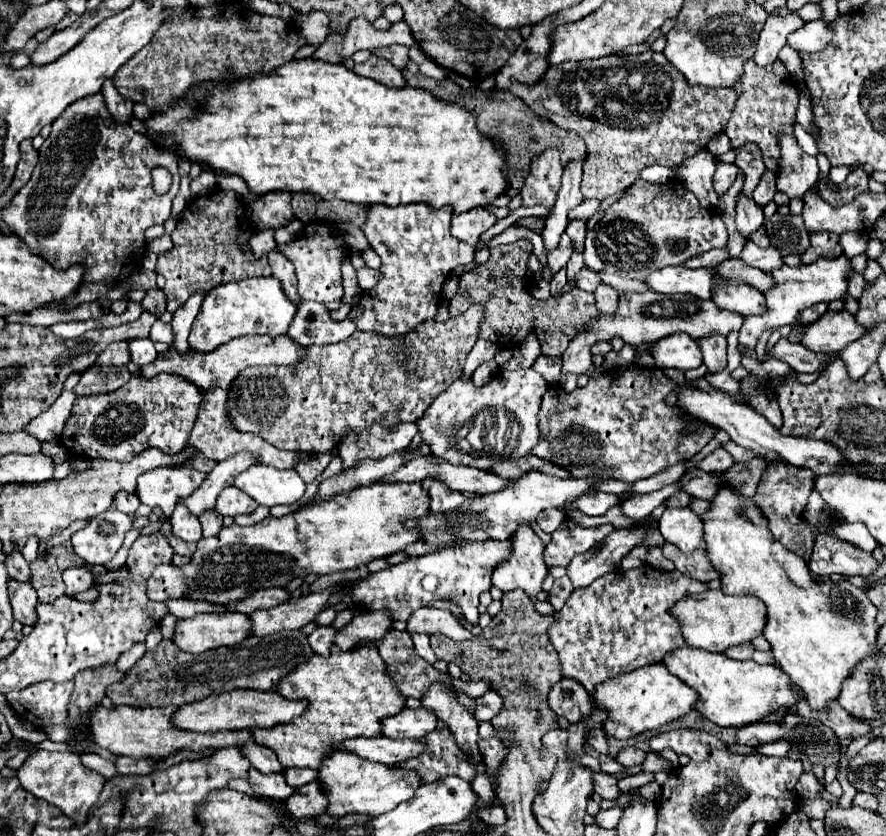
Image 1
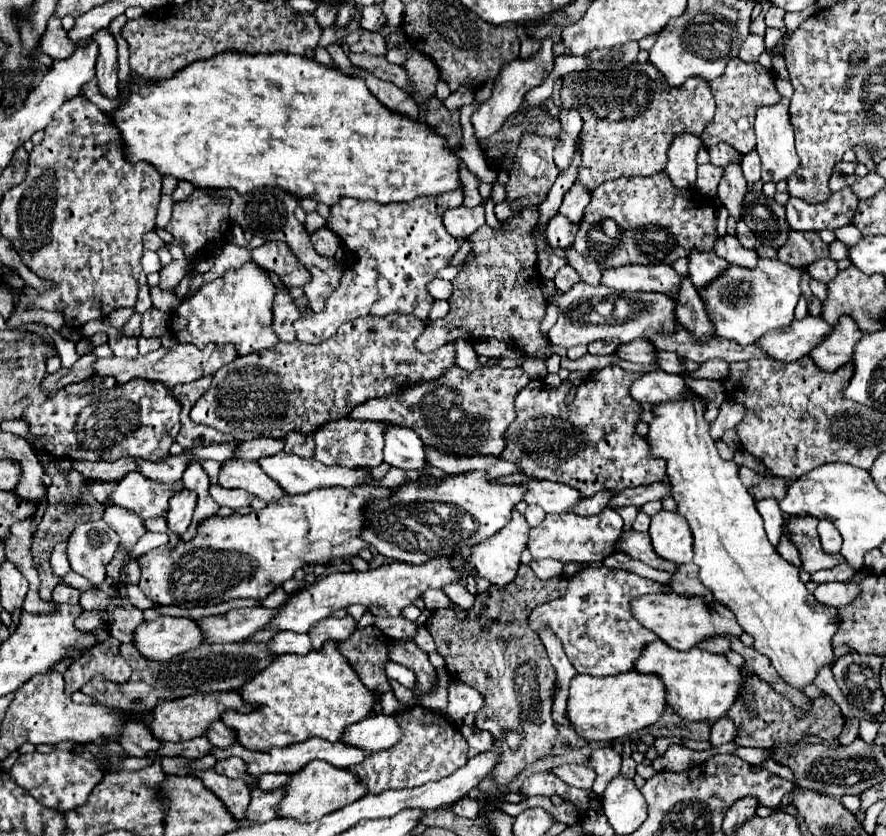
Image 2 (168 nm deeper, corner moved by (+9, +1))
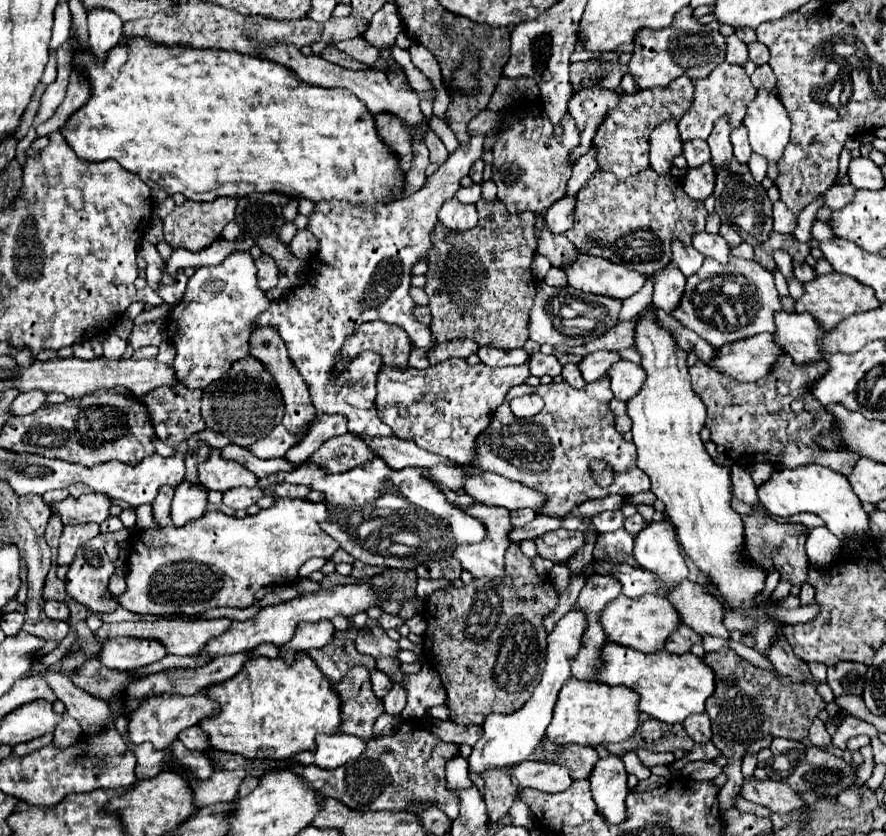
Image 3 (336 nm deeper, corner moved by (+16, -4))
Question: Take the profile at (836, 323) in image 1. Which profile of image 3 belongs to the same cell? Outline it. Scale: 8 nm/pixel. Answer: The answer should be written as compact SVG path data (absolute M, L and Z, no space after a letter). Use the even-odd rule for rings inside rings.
M760 333L756 337L748 337L748 341L722 345L714 351L708 365L730 379L744 383L764 377L772 369L778 355L782 355L782 349L772 343L772 335Z

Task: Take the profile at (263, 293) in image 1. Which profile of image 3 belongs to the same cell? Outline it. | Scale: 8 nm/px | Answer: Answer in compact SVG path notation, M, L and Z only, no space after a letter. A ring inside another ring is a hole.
M232 251L224 259L224 263L216 267L198 267L194 277L188 279L182 301L172 309L168 317L168 337L174 341L178 349L174 361L176 379L188 389L204 389L212 381L222 377L232 367L232 363L248 355L248 337L252 331L248 329L248 321L252 321L252 317L258 317L258 313L264 311L268 305L270 299L256 285L256 265L250 253Z

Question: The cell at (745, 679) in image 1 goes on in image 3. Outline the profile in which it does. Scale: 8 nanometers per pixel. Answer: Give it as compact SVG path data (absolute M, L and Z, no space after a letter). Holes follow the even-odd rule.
M608 643L600 649L600 673L598 683L626 685L640 695L638 709L662 723L682 723L692 713L702 713L706 699L714 689L714 673L702 665L702 659L694 653L668 653L666 649L656 653L640 653L624 645Z

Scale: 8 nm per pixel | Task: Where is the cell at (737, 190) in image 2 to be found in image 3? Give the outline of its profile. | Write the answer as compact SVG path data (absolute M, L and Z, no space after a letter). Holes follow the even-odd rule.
M722 115L706 139L712 151L712 165L716 169L728 167L728 161L732 159L732 143L730 143L730 121L726 115Z

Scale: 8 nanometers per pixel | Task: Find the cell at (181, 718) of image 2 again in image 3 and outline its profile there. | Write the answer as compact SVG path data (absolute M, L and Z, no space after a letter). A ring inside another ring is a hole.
M196 693L192 697L182 697L182 695L150 697L138 709L128 713L128 741L134 745L150 741L156 749L168 749L168 745L178 737L180 731L198 725L200 719L210 717L218 709L220 707L216 705L216 701L212 701L204 693Z

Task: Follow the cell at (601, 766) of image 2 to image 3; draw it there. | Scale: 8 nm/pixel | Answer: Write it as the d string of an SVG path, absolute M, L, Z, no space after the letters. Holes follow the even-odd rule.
M564 745L564 747L558 747L556 753L544 753L544 755L548 755L548 761L552 763L560 763L568 767L570 777L574 781L586 779L598 761L596 751L582 745Z

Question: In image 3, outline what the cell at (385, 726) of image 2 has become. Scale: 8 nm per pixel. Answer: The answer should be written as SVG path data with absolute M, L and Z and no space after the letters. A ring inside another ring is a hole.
M344 733L316 735L314 765L320 769L336 769L348 759L358 757L364 751L364 743L360 737L348 737Z

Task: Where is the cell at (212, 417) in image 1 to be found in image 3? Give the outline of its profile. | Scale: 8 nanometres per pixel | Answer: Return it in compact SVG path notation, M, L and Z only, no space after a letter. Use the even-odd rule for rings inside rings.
M168 385L168 387L160 387L160 389L152 389L144 395L144 403L148 401L148 411L154 423L154 431L158 435L158 439L162 439L166 445L174 447L180 441L190 439L194 433L202 431L204 419L200 415L200 399L202 399L202 391L192 391L192 389L184 389L184 385Z

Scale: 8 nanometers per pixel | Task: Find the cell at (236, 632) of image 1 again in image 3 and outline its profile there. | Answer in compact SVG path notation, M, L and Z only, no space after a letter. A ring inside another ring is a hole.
M114 637L102 641L102 649L98 659L104 667L116 671L138 669L160 661L166 655L166 649L152 639L130 639L130 637Z

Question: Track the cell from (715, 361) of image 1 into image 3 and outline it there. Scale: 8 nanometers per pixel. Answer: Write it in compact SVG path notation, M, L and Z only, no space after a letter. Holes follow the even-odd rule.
M668 263L664 269L656 271L652 279L654 279L654 301L652 303L658 309L664 309L666 313L670 313L680 303L686 277L680 273L680 269L676 269L676 265Z

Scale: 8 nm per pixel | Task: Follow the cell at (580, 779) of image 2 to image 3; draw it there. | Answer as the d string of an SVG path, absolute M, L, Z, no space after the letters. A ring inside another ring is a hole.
M522 761L510 771L512 781L516 781L518 789L536 789L544 793L556 793L568 789L572 777L568 777L568 769L556 763L538 763L538 761Z

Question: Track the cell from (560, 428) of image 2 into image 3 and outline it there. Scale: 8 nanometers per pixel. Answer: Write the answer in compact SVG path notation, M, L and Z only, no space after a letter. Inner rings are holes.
M606 375L588 383L584 389L572 389L566 381L538 387L512 387L506 401L492 413L490 425L476 439L474 465L542 493L546 503L540 513L548 517L564 517L576 505L612 493L628 497L648 491L650 481L636 465L636 447L622 439L614 427L614 415L608 407L610 399L612 391ZM530 393L538 393L546 405L532 419L518 419L510 411L510 401ZM592 459L604 459L614 467L614 483L608 489L600 489L594 483L588 467Z

